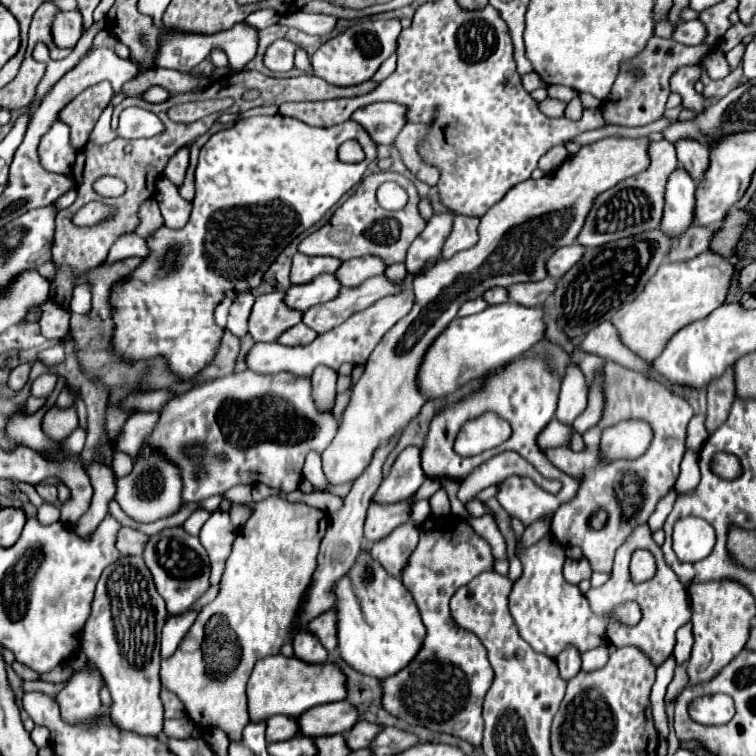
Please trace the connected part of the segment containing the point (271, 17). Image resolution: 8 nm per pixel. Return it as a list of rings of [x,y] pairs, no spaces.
[[[268,8],[256,10],[256,12],[252,12],[252,14],[246,18],[246,22],[248,22],[250,26],[254,26],[256,30],[264,30],[264,28],[268,28],[268,26],[276,24],[278,20],[280,20],[278,12],[274,12],[274,10],[268,10]]]

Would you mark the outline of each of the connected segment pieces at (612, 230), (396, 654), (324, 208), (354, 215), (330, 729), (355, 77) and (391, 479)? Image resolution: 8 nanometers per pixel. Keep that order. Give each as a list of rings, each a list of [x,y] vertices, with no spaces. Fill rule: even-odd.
[[[668,140],[652,142],[650,144],[650,166],[642,174],[622,180],[622,184],[616,184],[614,188],[602,192],[598,196],[584,228],[582,236],[578,236],[578,242],[592,248],[592,246],[602,246],[608,242],[616,242],[628,236],[636,236],[642,232],[656,230],[662,222],[662,208],[664,208],[664,190],[666,190],[666,180],[670,172],[678,170],[678,158],[676,158],[676,146]]]
[[[360,552],[354,568],[348,576],[344,576],[336,584],[336,610],[338,610],[338,648],[340,656],[346,664],[350,664],[354,670],[374,676],[378,680],[390,678],[404,670],[422,650],[422,642],[426,638],[426,626],[422,624],[420,610],[402,584],[400,578],[390,576],[378,562],[372,560],[368,552]]]
[[[274,114],[274,116],[252,116],[252,118],[244,118],[240,122],[236,122],[232,128],[228,130],[220,130],[216,132],[200,150],[200,158],[198,158],[198,168],[196,168],[196,196],[192,202],[192,216],[188,220],[188,224],[182,230],[168,230],[166,226],[162,226],[152,238],[148,238],[148,246],[150,246],[150,256],[142,262],[142,266],[138,266],[126,280],[122,280],[114,292],[112,292],[112,306],[114,306],[114,350],[118,354],[122,354],[126,360],[146,360],[146,358],[154,358],[158,354],[166,356],[170,362],[170,368],[182,378],[188,380],[190,376],[194,376],[198,370],[202,370],[216,354],[220,338],[222,338],[222,328],[218,328],[214,324],[214,308],[220,304],[220,300],[224,298],[224,290],[244,290],[250,292],[252,288],[256,288],[262,282],[262,274],[266,272],[266,268],[274,262],[274,258],[304,230],[312,228],[340,198],[342,194],[346,194],[350,188],[354,188],[370,162],[374,162],[378,158],[378,146],[376,142],[366,134],[366,130],[353,120],[334,125],[332,128],[316,128],[316,126],[302,126],[300,120],[294,120],[290,116],[282,116],[282,114]],[[346,140],[358,140],[360,146],[366,152],[366,158],[358,164],[346,164],[338,160],[338,148],[342,142]]]
[[[390,170],[370,174],[358,184],[354,194],[332,214],[332,218],[320,230],[312,232],[308,238],[304,238],[300,242],[298,250],[308,256],[334,256],[338,260],[348,260],[348,258],[370,254],[370,256],[382,258],[382,262],[386,266],[404,262],[408,246],[426,228],[426,220],[418,212],[418,202],[420,202],[418,190],[406,176],[402,176],[398,172],[390,172]],[[386,180],[394,180],[408,192],[410,198],[408,198],[408,204],[404,206],[404,210],[390,212],[390,210],[380,208],[380,204],[376,200],[376,190]]]
[[[348,700],[322,704],[310,708],[298,718],[300,732],[304,736],[328,736],[328,734],[346,734],[358,722],[358,710]]]
[[[360,20],[314,52],[314,56],[310,58],[312,74],[336,86],[362,84],[370,80],[380,64],[396,52],[396,40],[400,36],[400,30],[402,28],[398,20]]]
[[[408,446],[396,458],[390,474],[382,480],[372,500],[378,504],[394,504],[408,500],[422,486],[424,480],[426,474],[420,468],[420,448]]]

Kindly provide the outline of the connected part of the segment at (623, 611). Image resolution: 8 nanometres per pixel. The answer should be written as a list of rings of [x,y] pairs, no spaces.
[[[630,602],[630,604],[616,608],[616,616],[626,624],[636,624],[640,620],[640,608],[634,602]]]

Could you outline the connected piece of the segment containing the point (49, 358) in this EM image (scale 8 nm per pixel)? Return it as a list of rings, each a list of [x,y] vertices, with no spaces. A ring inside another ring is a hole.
[[[71,331],[60,341],[56,346],[52,348],[46,348],[46,350],[40,350],[38,358],[44,360],[46,364],[60,364],[62,360],[65,360],[65,345],[72,340]]]

